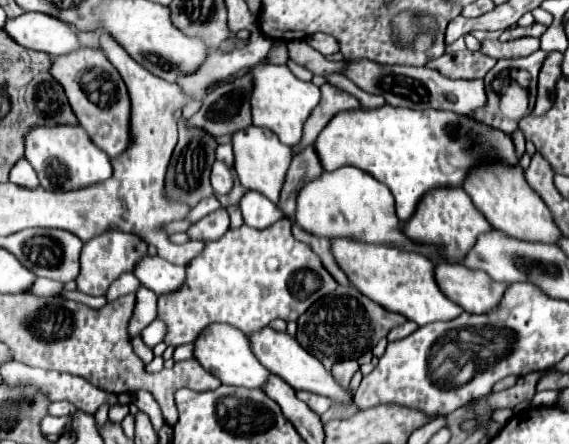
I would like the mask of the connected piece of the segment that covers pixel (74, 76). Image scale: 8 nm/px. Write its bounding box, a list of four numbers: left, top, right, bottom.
[51,47,131,157]

